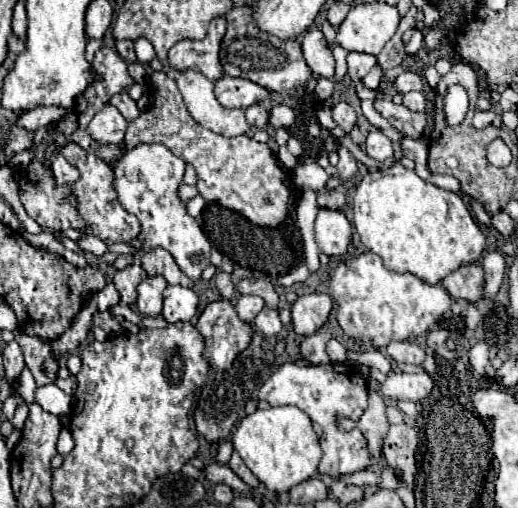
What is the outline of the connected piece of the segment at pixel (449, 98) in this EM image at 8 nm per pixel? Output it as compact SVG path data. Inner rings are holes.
M454 85L446 93L446 119L450 125L458 125L468 111L468 95L464 87Z

